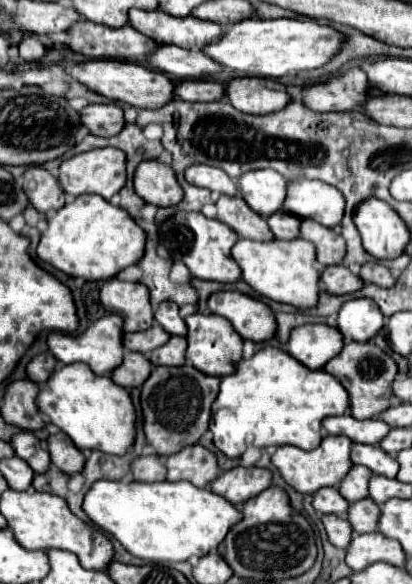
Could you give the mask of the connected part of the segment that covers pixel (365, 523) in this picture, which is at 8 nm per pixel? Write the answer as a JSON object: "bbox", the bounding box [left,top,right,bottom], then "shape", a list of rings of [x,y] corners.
{"bbox":[347,498,381,534],"shape":[[[365,498],[365,500],[359,500],[357,504],[353,504],[349,508],[347,518],[349,518],[349,522],[357,534],[367,534],[367,532],[377,530],[379,516],[381,516],[381,508],[371,498]]]}

